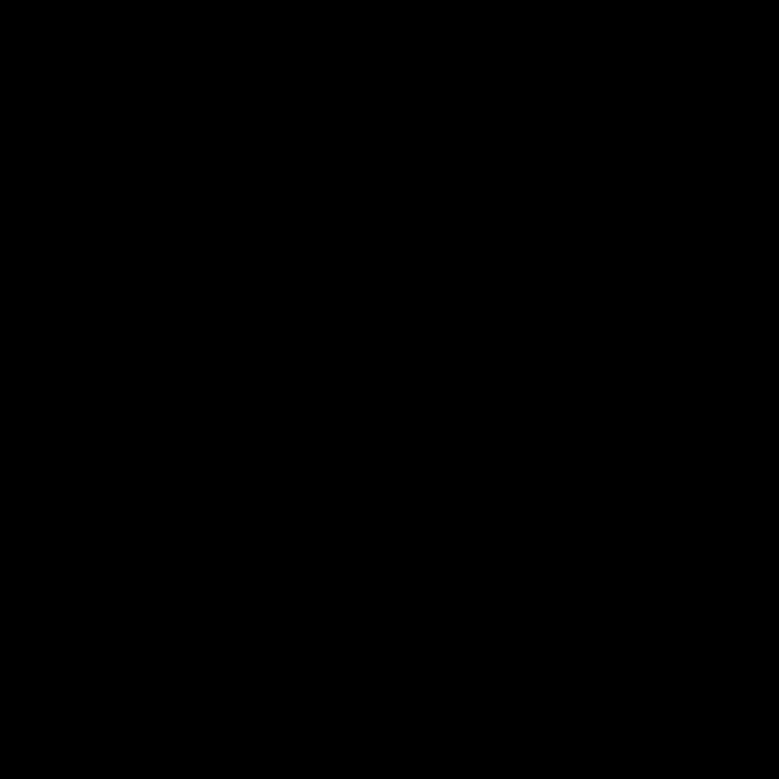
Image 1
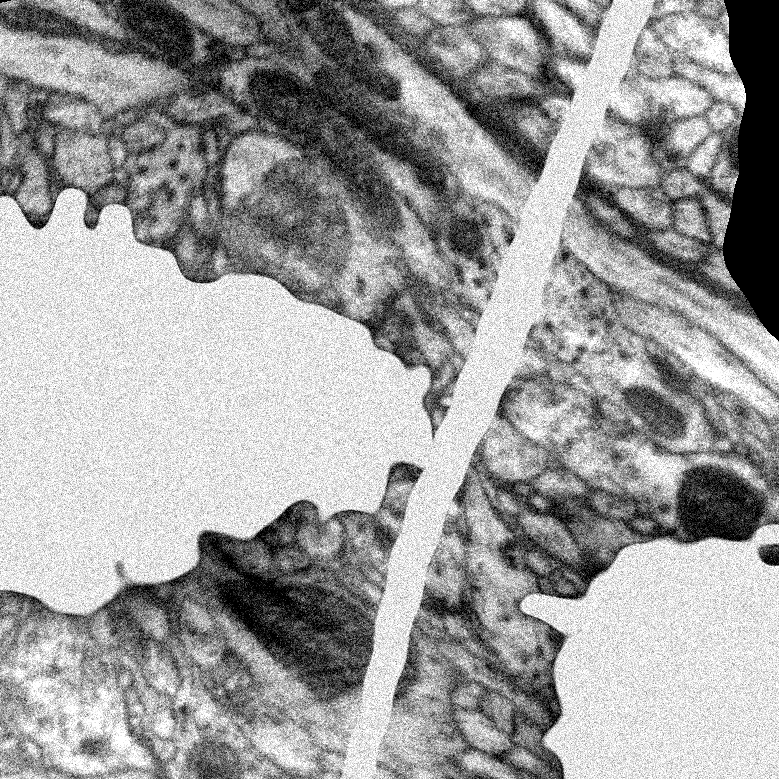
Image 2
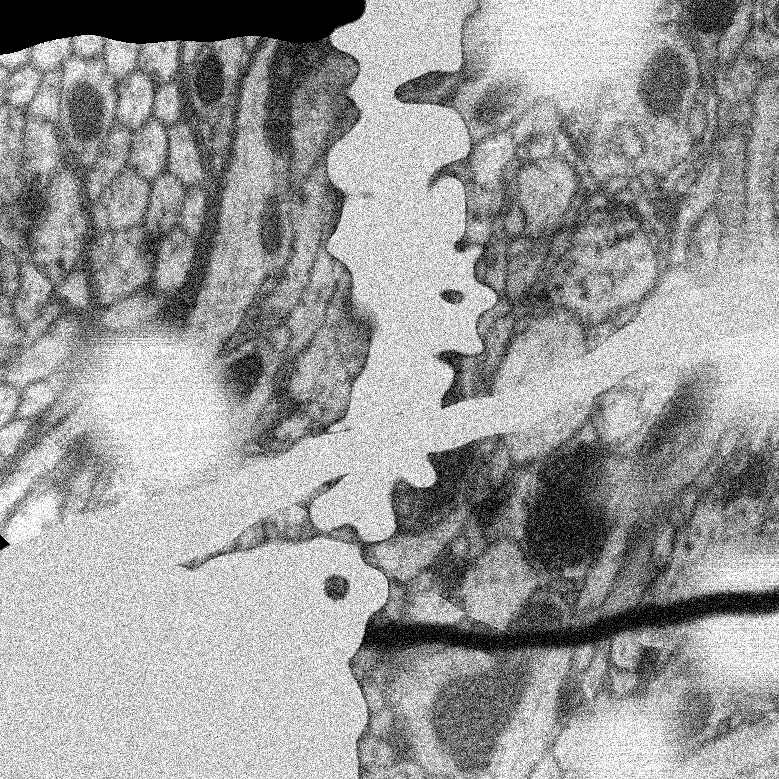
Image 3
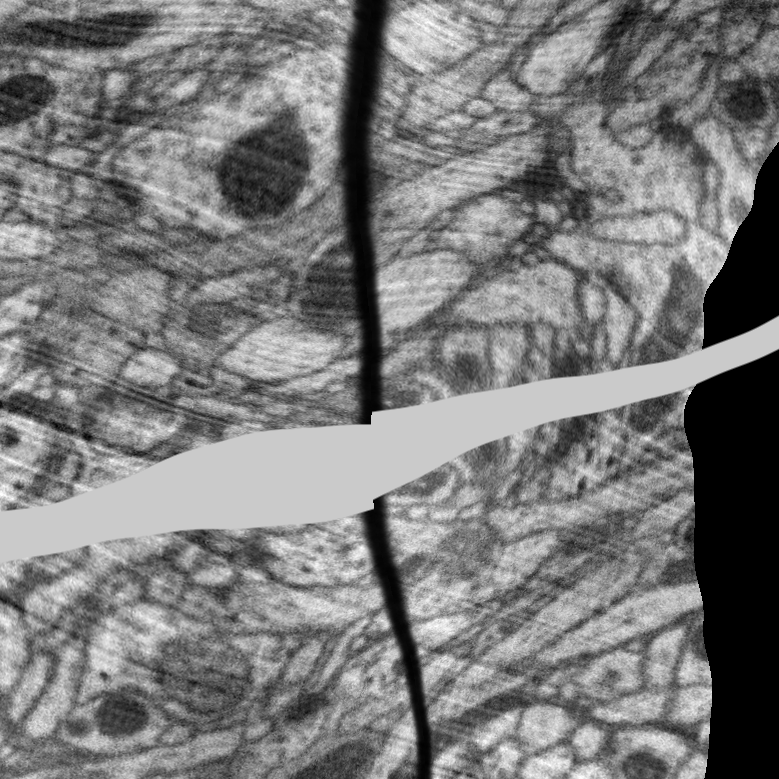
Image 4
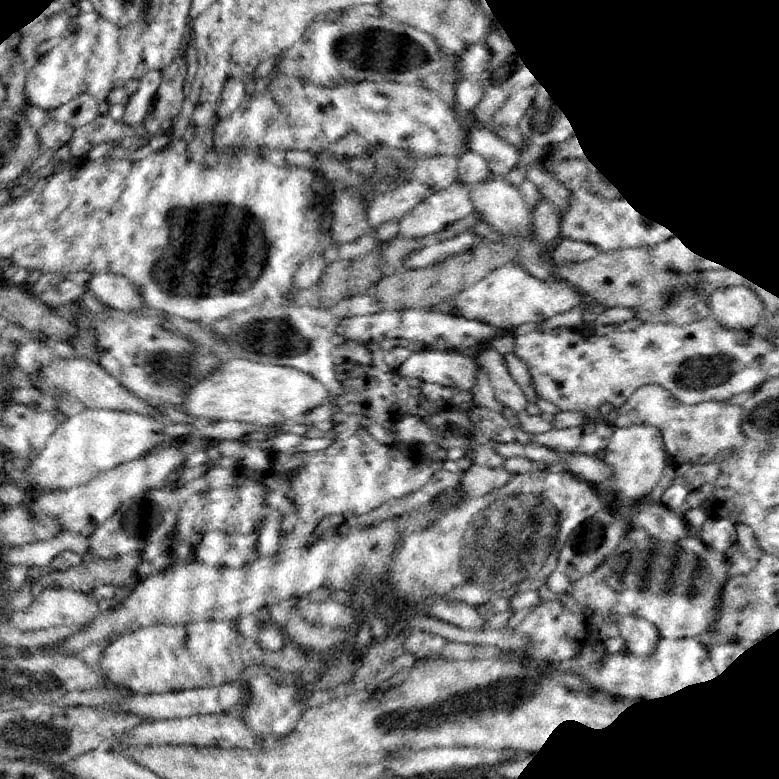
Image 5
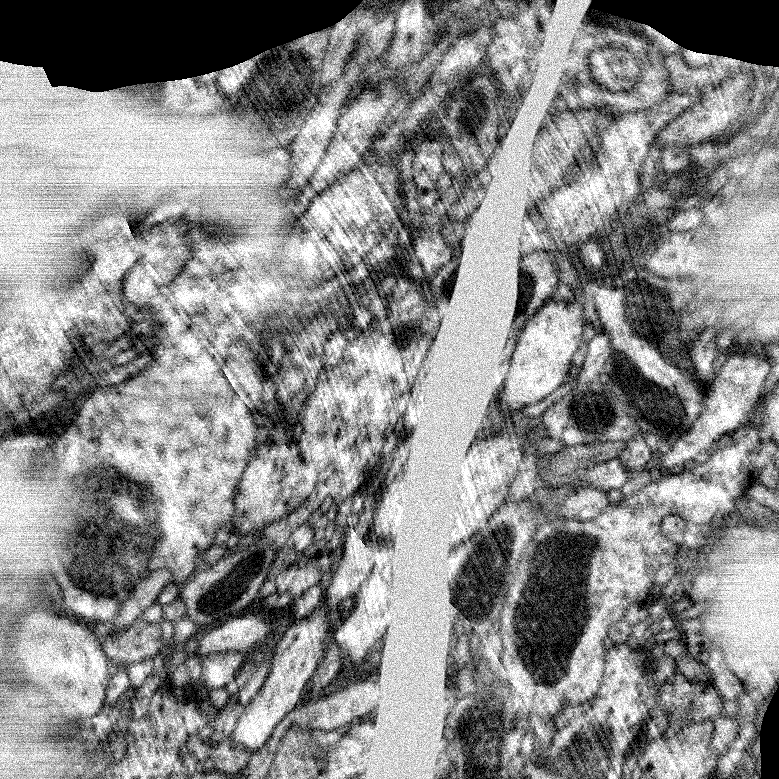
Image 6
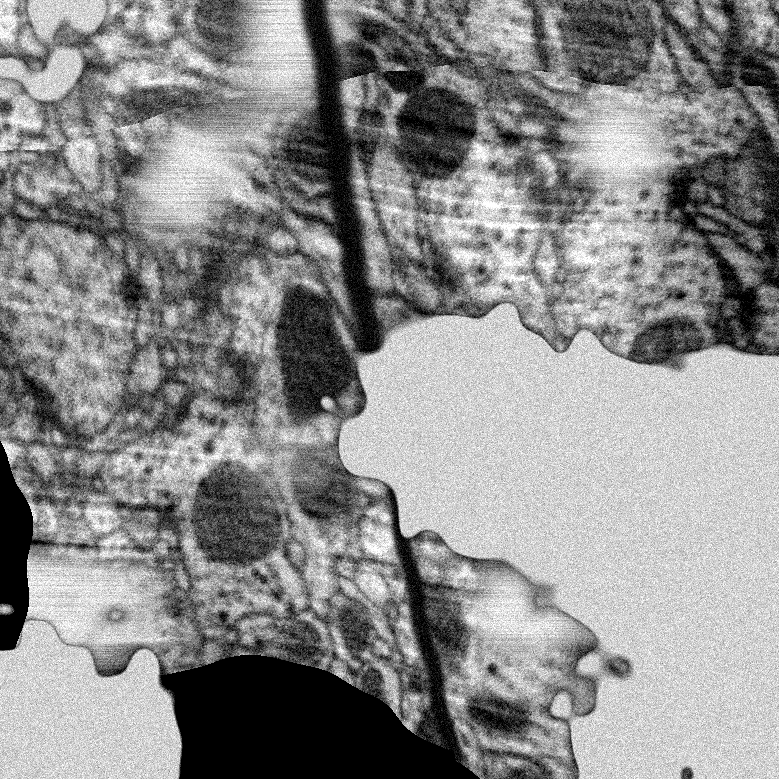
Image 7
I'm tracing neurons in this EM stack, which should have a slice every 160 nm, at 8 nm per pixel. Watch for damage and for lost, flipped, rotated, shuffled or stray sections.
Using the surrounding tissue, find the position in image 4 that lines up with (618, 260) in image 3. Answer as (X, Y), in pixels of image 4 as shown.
(488, 223)

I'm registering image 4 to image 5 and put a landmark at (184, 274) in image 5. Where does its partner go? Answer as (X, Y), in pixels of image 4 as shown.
(305, 185)

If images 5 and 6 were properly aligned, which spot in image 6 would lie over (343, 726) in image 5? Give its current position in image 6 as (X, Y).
(88, 311)

